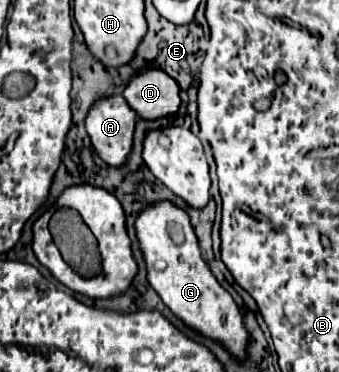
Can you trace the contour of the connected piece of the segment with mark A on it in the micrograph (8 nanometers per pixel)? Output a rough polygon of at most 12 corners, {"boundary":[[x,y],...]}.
{"boundary":[[122,96],[92,106],[86,130],[98,156],[122,168],[136,112]]}

